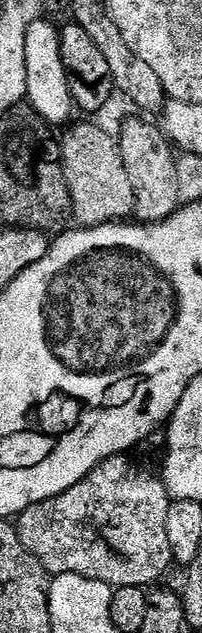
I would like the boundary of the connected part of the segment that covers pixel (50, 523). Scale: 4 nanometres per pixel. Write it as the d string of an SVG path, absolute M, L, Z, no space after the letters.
M119 460L117 464L119 463L118 477L122 480L122 490L119 491L118 497L111 499L110 514L108 514L107 517L101 517L101 515L98 514L97 507L94 506L98 501L98 493L94 490L98 485L98 481L96 479L97 476L94 475L85 477L81 483L81 488L83 490L90 489L86 493L86 501L90 505L74 505L71 509L65 509L64 506L58 505L62 503L59 503L57 500L41 501L40 503L36 503L32 507L25 509L23 513L18 514L16 518L16 528L20 535L20 543L24 543L24 547L28 547L28 551L32 551L32 555L36 555L36 559L39 563L46 568L47 574L57 575L59 573L71 573L72 575L80 575L81 577L92 577L111 587L136 587L137 585L150 587L155 584L153 581L156 580L157 577L169 567L169 565L172 565L174 556L172 555L172 547L168 543L168 507L170 506L172 498L170 492L166 490L165 480L163 480L159 474L157 477L156 474L149 473L146 469L133 469L128 462L121 461L122 460Z

